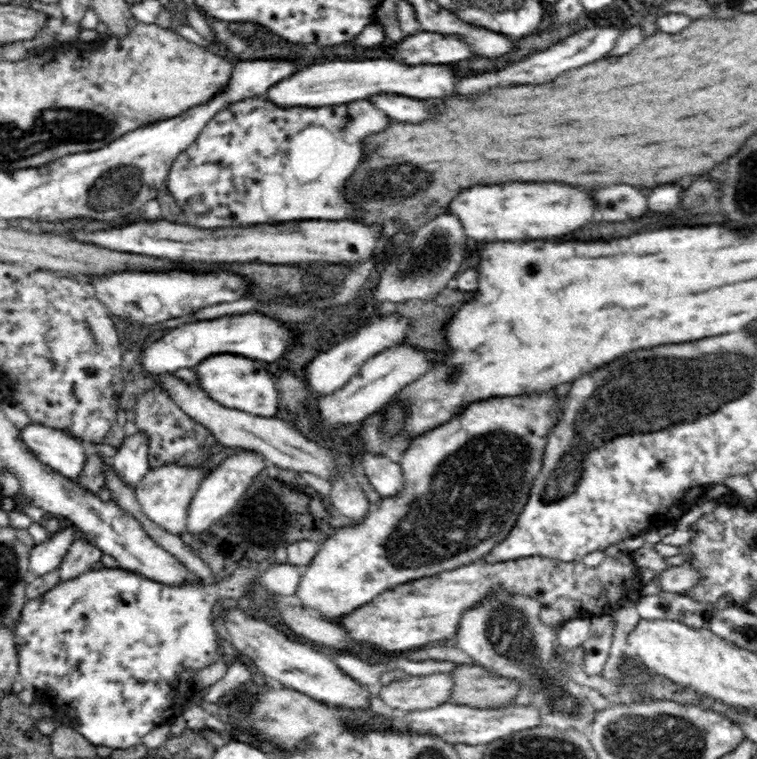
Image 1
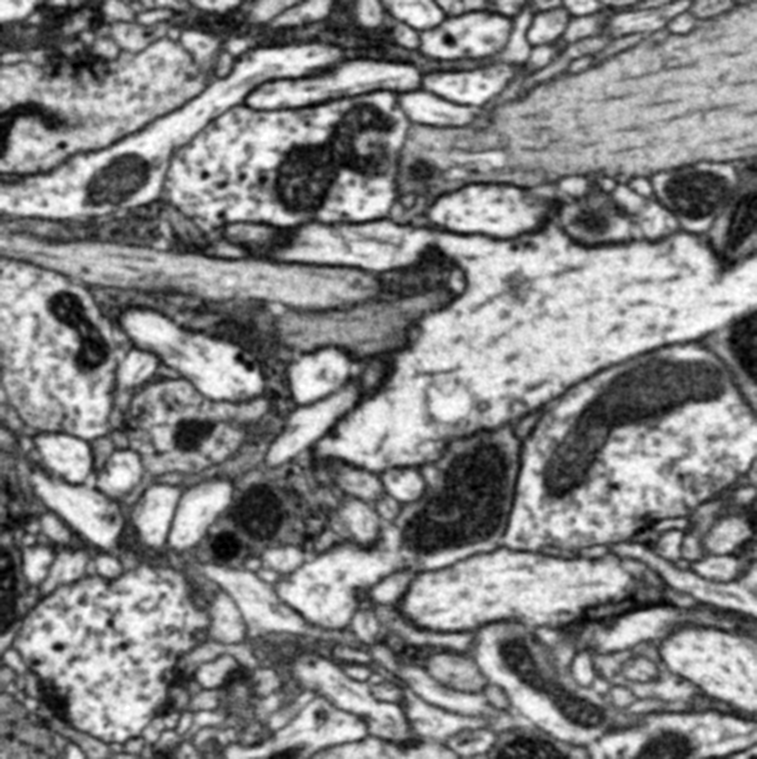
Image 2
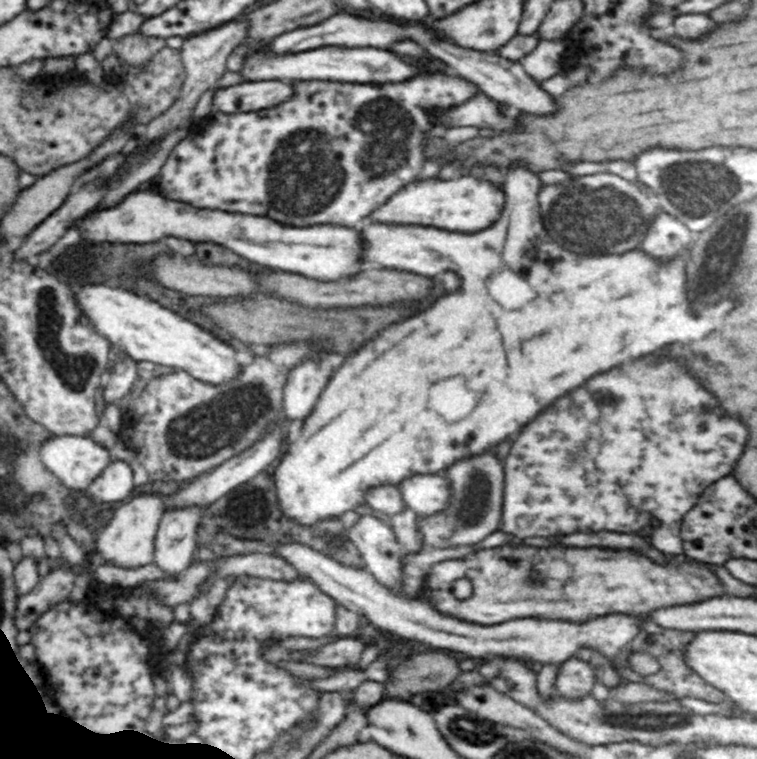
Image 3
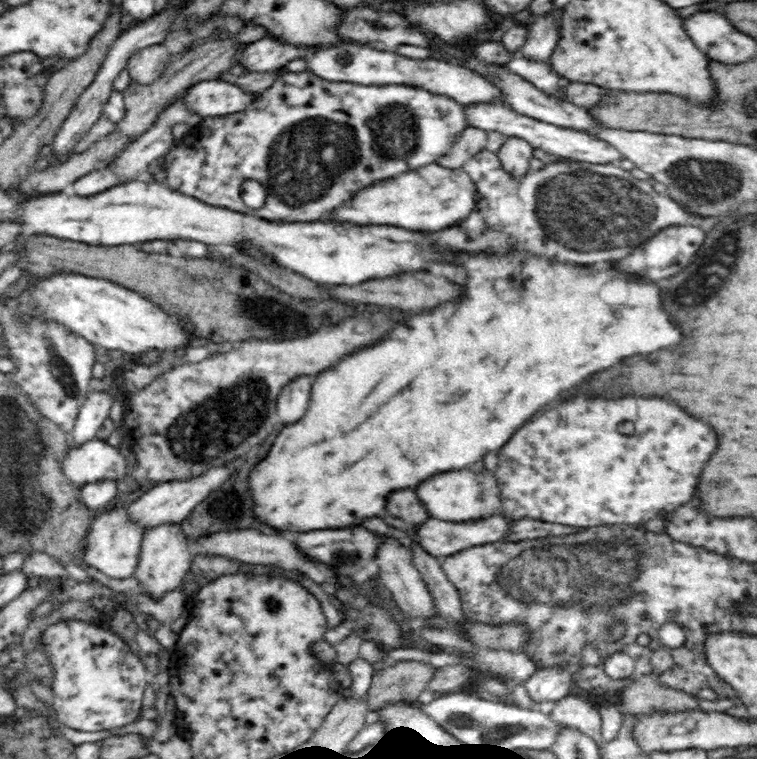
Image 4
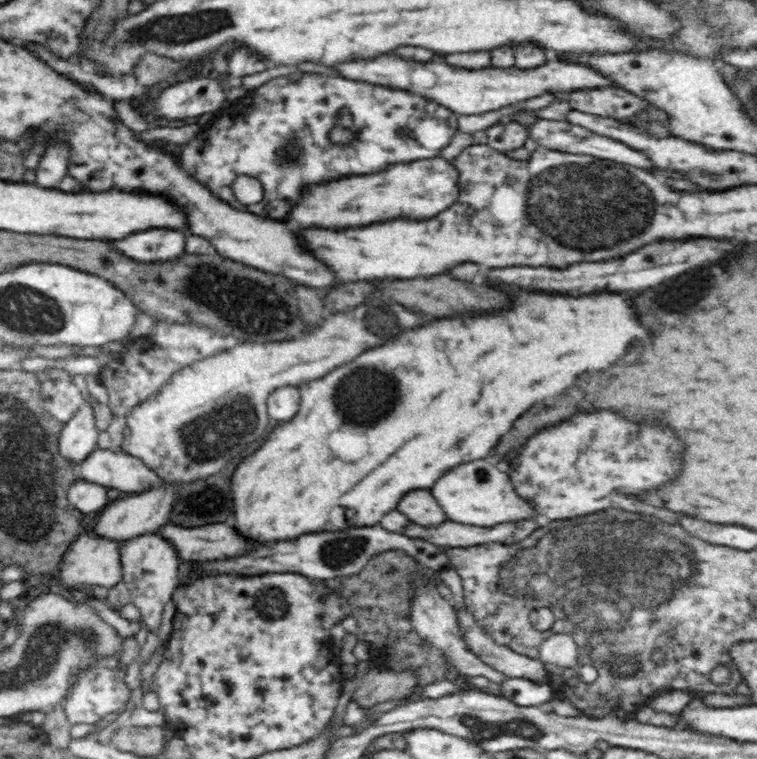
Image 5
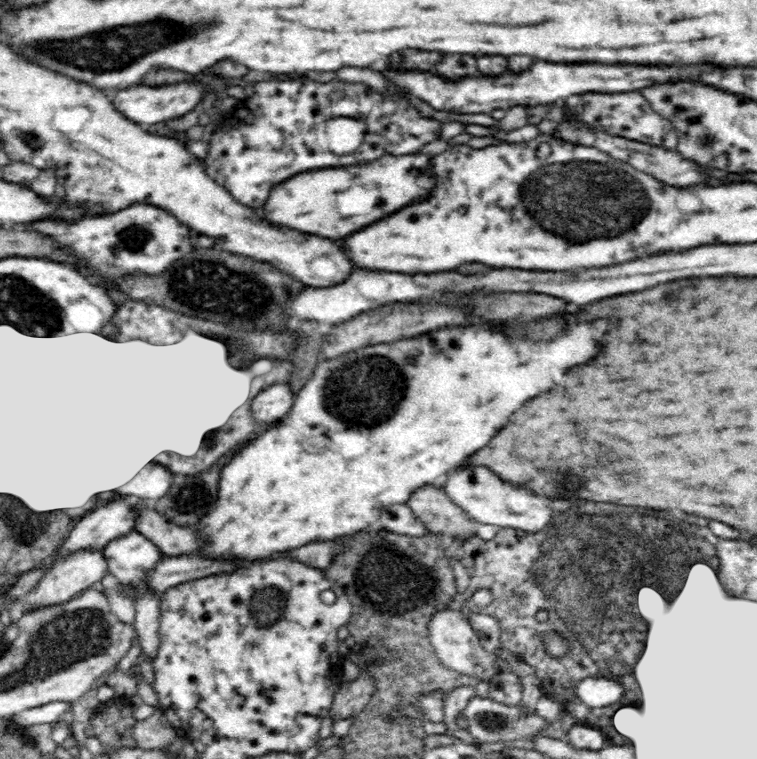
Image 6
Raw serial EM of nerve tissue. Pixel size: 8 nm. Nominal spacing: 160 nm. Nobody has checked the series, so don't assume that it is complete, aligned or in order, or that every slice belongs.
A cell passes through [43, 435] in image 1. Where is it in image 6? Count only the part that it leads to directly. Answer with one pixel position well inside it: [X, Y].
[149, 483]

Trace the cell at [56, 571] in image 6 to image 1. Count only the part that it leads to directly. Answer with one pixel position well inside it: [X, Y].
[165, 496]

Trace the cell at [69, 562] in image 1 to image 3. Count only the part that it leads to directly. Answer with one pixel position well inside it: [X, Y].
[58, 585]

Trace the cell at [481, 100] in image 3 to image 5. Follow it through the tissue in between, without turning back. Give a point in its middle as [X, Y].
[562, 137]

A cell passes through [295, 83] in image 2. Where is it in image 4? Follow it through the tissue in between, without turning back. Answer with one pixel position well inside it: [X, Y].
[210, 98]

